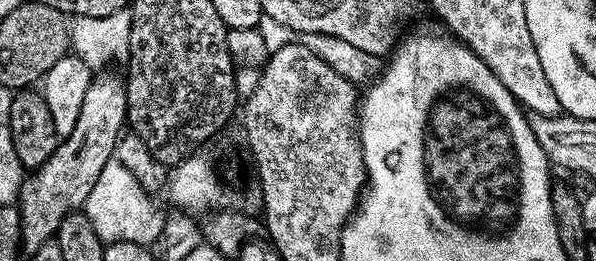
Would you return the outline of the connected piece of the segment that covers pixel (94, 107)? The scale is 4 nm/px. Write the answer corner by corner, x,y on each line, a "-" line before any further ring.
111,71
92,76
81,115
77,115
77,127
60,140
57,151
53,151
47,162
34,170
20,187
17,208
24,238
36,237
39,243
52,240
59,232
60,223
70,213
84,208
101,171
112,161
114,148
119,145
127,125
127,87
120,78
118,81
107,72

